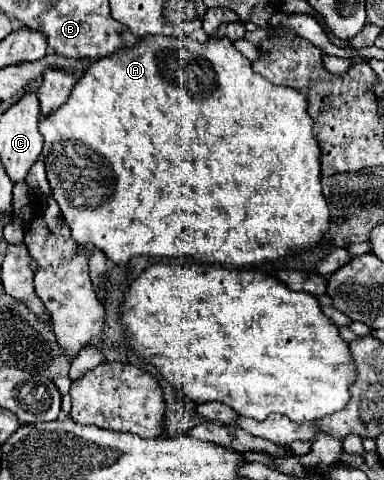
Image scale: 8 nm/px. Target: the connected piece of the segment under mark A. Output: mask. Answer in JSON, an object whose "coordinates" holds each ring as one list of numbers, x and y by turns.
{"coordinates":[[145,36,131,48,121,48,111,56,95,60,73,86,67,102,51,116,39,120,43,142,43,162,47,180,63,218,71,226,71,236,79,244,95,244,115,264,127,264,131,256,179,256,197,262,227,262,239,268,261,262,275,262,299,248,315,246,329,228,329,208,321,192,319,146,311,136,311,118,305,96,287,86,277,86,253,72,251,62,235,50,227,38,197,42,185,36]]}

